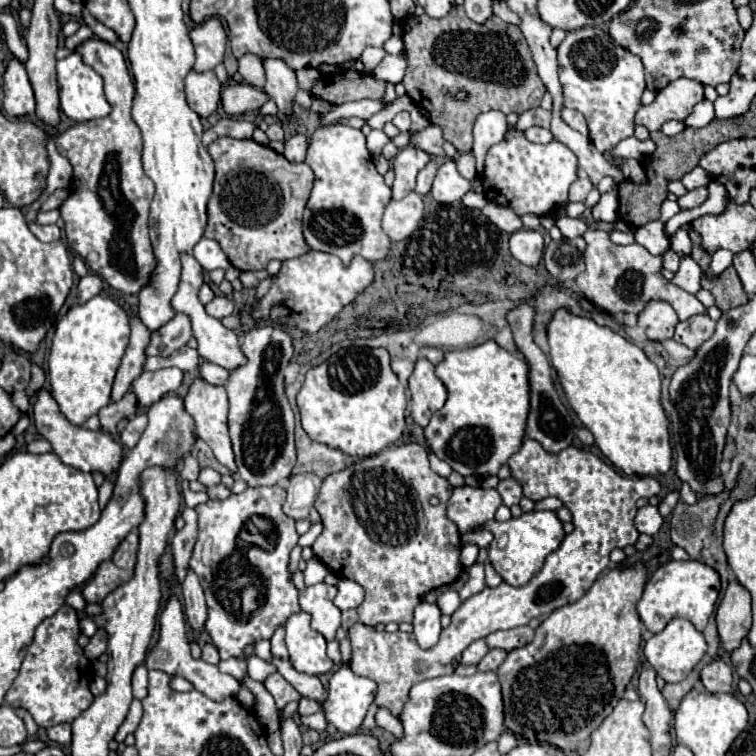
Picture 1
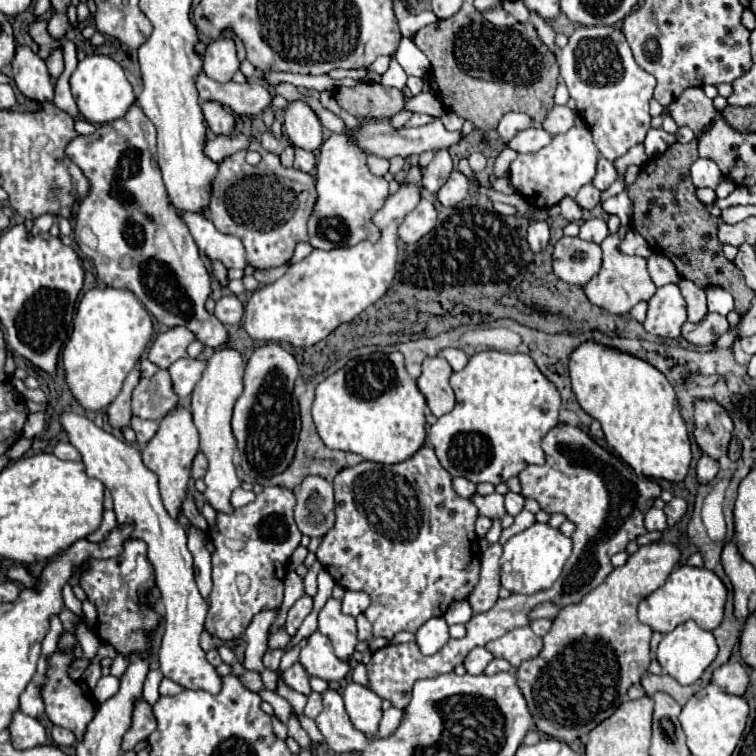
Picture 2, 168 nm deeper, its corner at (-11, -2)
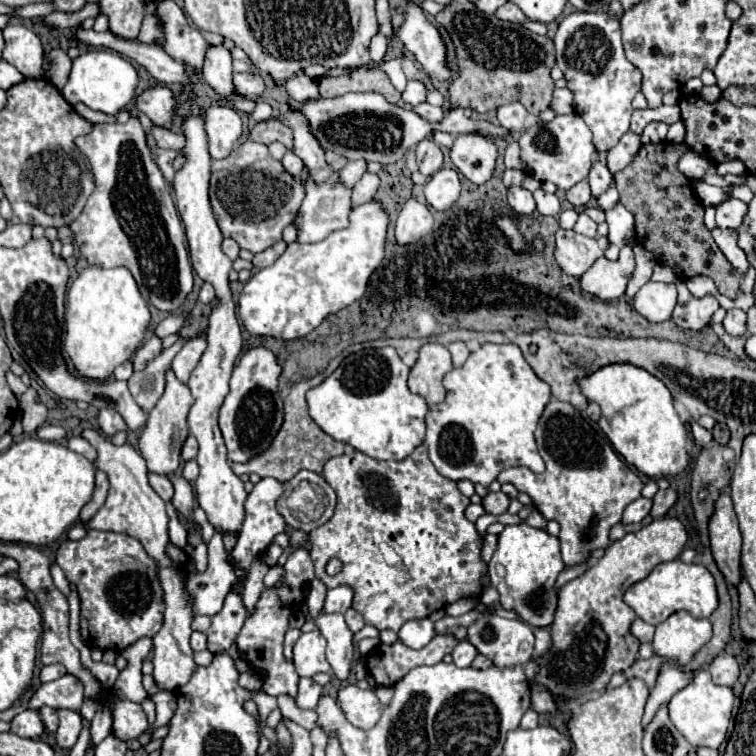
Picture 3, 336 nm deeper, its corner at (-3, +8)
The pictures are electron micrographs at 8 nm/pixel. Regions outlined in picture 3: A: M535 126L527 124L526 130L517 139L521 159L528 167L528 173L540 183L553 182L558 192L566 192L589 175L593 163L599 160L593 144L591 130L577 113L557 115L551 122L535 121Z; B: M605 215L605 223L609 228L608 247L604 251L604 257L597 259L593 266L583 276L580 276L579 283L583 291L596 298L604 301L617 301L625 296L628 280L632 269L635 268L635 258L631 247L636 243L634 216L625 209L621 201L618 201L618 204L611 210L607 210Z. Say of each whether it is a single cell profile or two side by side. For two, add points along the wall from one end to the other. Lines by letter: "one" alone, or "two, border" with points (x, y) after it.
A: one
B: two, border (630, 246), (627, 244), (619, 252), (616, 259), (611, 260), (604, 257)

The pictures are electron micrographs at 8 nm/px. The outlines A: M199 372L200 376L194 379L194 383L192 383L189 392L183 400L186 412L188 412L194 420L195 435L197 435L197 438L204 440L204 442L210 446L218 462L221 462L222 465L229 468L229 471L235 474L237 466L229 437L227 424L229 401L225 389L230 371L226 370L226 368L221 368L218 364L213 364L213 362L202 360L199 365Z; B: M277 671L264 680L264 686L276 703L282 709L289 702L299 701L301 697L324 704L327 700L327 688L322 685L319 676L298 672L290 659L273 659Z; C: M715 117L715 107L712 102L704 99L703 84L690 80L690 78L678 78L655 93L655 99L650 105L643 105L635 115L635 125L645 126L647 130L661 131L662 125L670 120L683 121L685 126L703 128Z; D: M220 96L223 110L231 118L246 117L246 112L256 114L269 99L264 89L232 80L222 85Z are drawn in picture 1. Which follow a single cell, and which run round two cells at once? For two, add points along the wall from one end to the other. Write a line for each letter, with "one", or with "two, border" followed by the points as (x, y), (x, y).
A: two, border (199, 377), (212, 385), (224, 386)
B: two, border (276, 671), (289, 683), (301, 696)
C: two, border (704, 99), (692, 108), (683, 121)
D: one

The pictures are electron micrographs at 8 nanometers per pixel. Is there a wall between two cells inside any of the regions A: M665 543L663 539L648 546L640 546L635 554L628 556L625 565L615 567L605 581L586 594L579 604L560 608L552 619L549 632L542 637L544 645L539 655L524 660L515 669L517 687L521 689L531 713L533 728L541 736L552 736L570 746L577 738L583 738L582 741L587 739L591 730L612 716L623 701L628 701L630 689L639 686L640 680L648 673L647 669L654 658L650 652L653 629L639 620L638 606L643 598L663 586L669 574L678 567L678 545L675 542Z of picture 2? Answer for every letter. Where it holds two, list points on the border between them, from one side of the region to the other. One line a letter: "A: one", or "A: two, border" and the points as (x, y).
A: one

